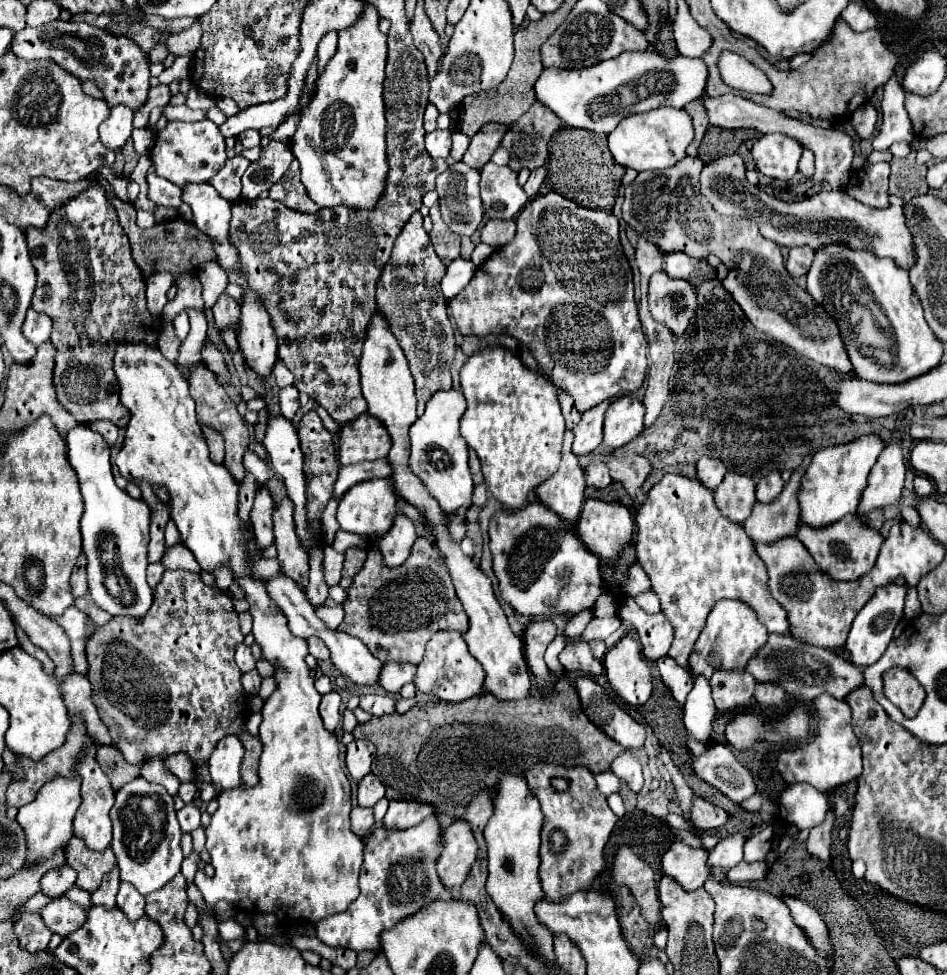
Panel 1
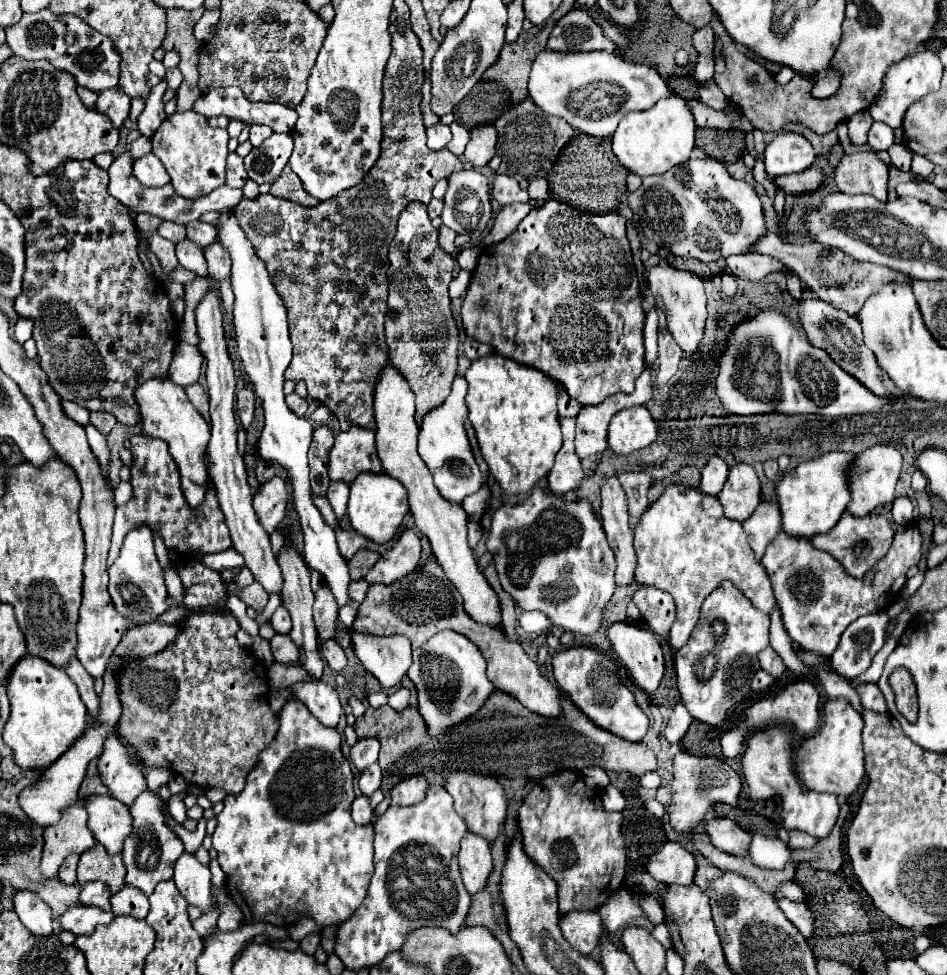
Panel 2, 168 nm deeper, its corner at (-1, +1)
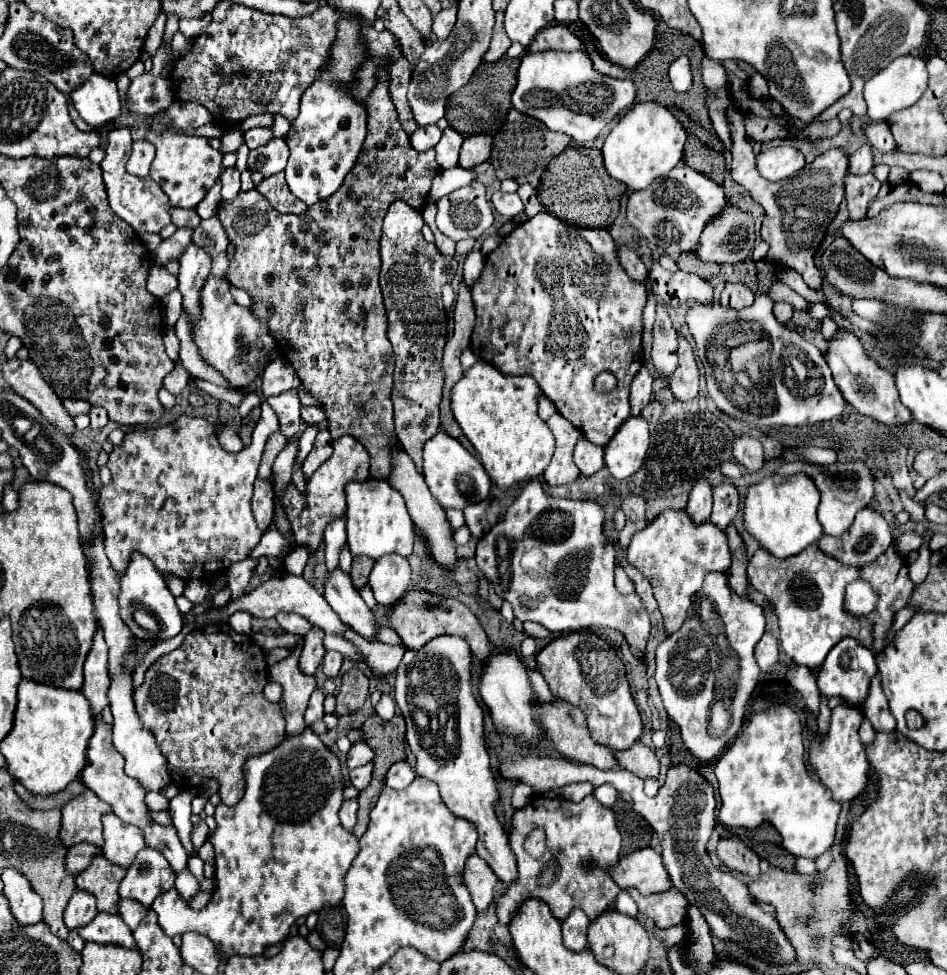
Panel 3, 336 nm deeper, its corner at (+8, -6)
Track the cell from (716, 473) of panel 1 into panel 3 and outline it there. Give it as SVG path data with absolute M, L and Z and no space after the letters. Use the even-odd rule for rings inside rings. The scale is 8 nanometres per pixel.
M706 479L696 481L696 485L690 491L686 511L696 523L710 519L710 511L712 511L712 485L710 485L710 481L706 481Z

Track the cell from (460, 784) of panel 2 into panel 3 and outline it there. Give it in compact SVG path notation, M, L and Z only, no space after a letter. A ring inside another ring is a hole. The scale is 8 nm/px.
M442 635L428 641L420 649L406 649L402 663L396 671L396 703L406 719L406 741L410 745L410 751L416 755L416 773L438 785L442 801L456 817L474 823L474 827L478 829L476 853L492 867L498 879L504 879L506 885L510 885L516 879L516 859L508 845L508 835L504 833L504 827L496 811L498 789L490 769L488 751L482 739L484 711L472 693L472 655L468 643L460 637ZM434 677L442 681L442 687L436 693L428 693L428 683Z

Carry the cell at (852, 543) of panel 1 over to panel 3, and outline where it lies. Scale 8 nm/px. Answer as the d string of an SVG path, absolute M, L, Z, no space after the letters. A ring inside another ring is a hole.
M862 509L844 535L822 535L818 549L848 567L864 567L874 563L888 549L892 539L892 529L884 517L874 509Z

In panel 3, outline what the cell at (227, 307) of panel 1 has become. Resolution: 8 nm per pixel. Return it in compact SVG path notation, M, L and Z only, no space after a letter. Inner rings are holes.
M218 215L210 217L210 219L204 219L198 229L194 231L192 235L194 243L198 243L198 247L202 247L212 259L218 257L222 251L226 251L228 247L228 235L218 219Z

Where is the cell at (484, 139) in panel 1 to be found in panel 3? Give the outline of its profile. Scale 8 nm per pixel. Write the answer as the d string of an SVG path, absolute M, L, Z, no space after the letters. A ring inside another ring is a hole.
M488 135L466 137L460 151L460 167L474 169L476 165L484 163L490 157L490 145L492 145L492 137Z

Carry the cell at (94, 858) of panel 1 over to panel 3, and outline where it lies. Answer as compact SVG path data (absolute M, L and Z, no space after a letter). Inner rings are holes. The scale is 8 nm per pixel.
M94 855L92 863L76 875L76 887L92 893L98 899L98 911L116 913L118 883L126 875L126 869L106 861L102 855Z

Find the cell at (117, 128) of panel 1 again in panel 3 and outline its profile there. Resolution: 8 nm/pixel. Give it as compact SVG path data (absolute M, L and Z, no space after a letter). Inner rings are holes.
M94 73L82 87L72 91L70 99L80 117L90 127L102 127L106 123L112 123L122 111L116 81L98 73Z

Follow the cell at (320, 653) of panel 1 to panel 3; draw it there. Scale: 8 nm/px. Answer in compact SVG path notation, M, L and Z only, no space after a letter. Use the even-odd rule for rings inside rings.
M326 651L324 659L322 659L324 675L330 677L330 679L338 677L338 673L340 673L340 665L342 665L342 655L340 655L340 653L334 653L334 651Z

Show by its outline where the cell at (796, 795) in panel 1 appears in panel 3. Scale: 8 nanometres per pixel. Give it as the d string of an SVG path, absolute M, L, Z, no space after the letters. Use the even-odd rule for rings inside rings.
M780 705L754 713L736 741L718 759L716 777L722 799L718 813L720 823L752 829L762 821L770 821L782 835L784 849L808 859L830 849L840 803L830 797L822 783L808 775L804 765L802 725L790 707Z

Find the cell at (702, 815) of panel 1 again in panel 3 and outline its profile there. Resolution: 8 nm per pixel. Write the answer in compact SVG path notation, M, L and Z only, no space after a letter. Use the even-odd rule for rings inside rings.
M720 837L716 845L716 855L732 871L740 871L750 877L758 877L760 873L760 857L752 849L748 849L738 837Z

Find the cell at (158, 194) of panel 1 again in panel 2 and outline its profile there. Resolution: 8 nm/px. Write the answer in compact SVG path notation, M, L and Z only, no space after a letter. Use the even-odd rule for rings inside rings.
M147 154L143 158L137 158L133 172L135 172L135 178L147 186L163 186L169 182L167 170L163 168L161 160L155 158L155 154Z

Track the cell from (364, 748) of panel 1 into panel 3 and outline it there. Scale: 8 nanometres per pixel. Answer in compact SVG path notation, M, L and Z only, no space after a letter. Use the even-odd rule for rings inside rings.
M354 743L352 747L350 747L350 751L348 751L348 761L346 761L346 765L348 765L348 769L356 769L356 767L360 767L360 765L366 765L366 763L370 763L372 761L372 749L366 745L366 743Z

